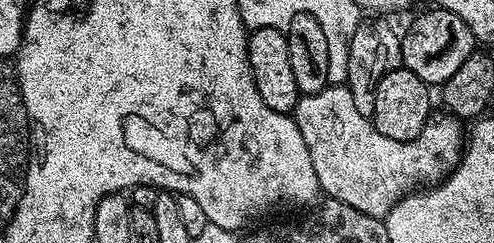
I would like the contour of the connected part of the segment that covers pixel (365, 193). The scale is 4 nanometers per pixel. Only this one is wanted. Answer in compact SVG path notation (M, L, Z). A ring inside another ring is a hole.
M327 86L311 96L299 95L292 115L300 134L304 134L304 146L308 146L308 155L312 158L312 167L316 169L319 189L327 197L379 218L387 216L391 206L402 199L407 189L414 186L409 184L426 180L429 176L441 177L442 168L449 169L457 164L464 151L464 124L457 116L435 115L424 126L424 130L420 130L420 134L408 142L384 138L384 134L376 130L373 119L367 113L356 110L356 102L352 102L352 94L345 86Z

